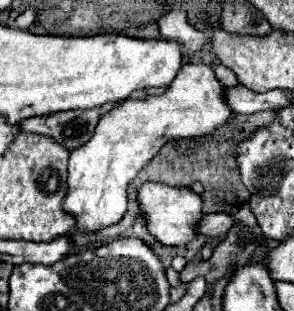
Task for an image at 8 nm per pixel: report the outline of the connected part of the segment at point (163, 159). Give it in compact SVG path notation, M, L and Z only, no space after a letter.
M260 111L254 115L240 115L234 117L232 121L228 121L228 125L216 129L212 135L206 137L194 137L194 139L176 139L170 141L162 147L162 151L144 167L144 171L130 183L128 187L128 213L122 217L122 221L118 221L116 225L110 225L110 229L100 229L98 235L88 233L90 241L88 245L100 243L104 239L116 239L122 233L126 233L134 221L138 217L142 217L140 213L140 205L136 203L136 193L140 183L144 181L156 181L156 183L166 183L172 187L190 187L194 181L200 181L204 185L204 213L214 213L218 211L218 201L226 201L232 205L242 205L248 203L248 189L242 185L242 177L240 177L240 167L236 161L236 145L240 145L240 141L248 139L250 133L268 127L272 121L276 119L274 111Z

